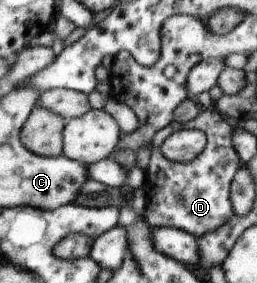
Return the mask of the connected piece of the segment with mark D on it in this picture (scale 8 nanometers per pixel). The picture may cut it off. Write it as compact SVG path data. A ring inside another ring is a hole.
M210 108L199 112L195 119L186 123L171 120L155 133L149 164L146 170L145 206L141 213L147 226L156 228L174 228L202 237L217 230L229 222L235 212L232 206L232 183L240 158L230 142L232 128L220 118L220 114L210 112ZM182 130L198 130L204 134L204 149L189 162L173 162L160 152L160 145L173 133Z

